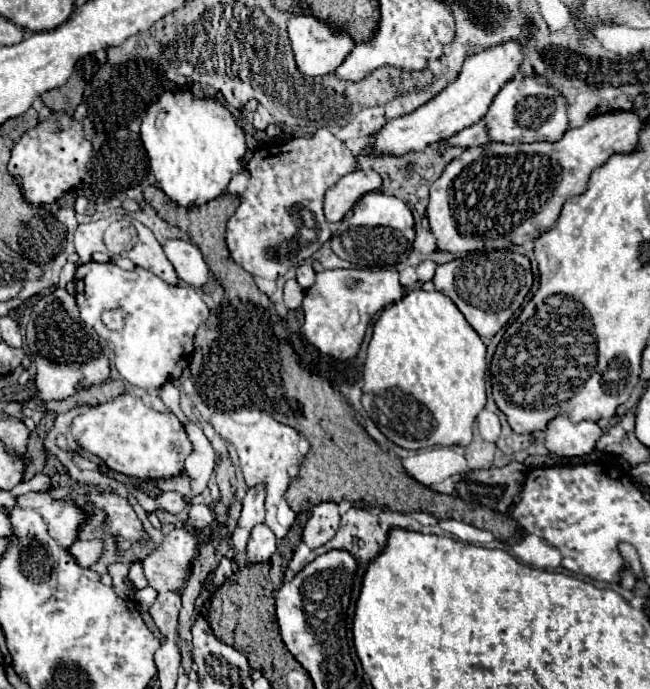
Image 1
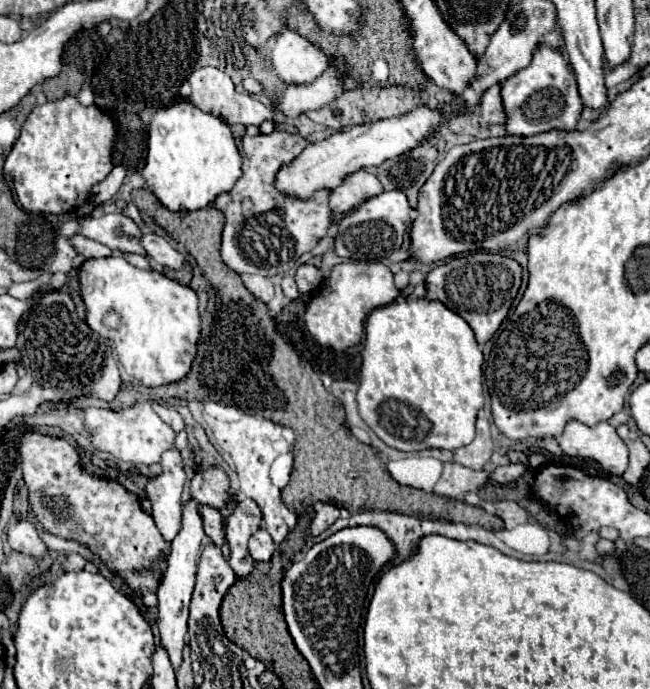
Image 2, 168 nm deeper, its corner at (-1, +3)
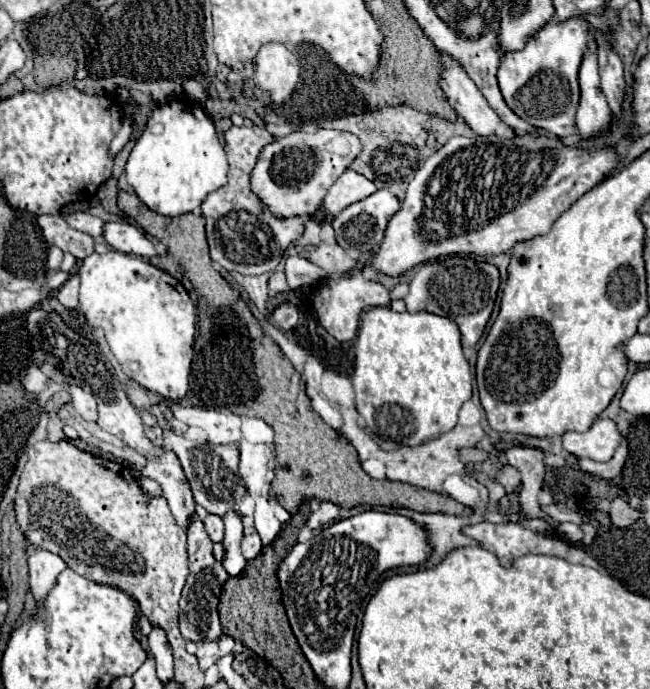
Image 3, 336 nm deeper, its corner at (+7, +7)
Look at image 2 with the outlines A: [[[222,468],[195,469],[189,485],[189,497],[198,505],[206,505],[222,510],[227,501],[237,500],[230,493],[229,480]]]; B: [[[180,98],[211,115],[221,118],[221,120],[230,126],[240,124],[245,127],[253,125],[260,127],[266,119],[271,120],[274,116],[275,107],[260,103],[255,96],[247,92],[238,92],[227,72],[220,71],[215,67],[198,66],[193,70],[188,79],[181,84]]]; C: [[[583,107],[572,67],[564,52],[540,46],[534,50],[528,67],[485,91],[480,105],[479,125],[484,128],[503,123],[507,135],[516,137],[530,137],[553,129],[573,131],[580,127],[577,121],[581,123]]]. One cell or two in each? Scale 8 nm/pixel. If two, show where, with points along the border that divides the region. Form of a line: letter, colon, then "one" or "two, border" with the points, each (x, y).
A: one
B: one
C: two, border (500, 85), (499, 93), (505, 115), (504, 123)

